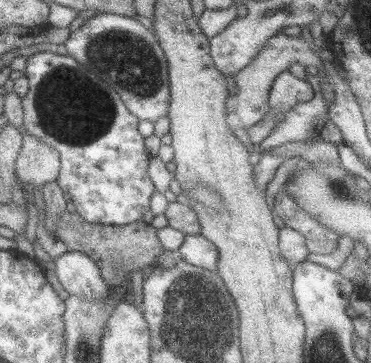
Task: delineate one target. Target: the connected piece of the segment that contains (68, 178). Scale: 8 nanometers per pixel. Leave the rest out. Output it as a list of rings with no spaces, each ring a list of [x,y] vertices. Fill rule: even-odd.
[[[54,49],[37,52],[27,59],[24,74],[29,79],[30,89],[22,98],[22,129],[24,134],[53,147],[61,155],[61,170],[55,181],[63,193],[70,196],[76,213],[93,224],[123,226],[141,220],[150,210],[150,201],[156,192],[148,175],[152,157],[145,149],[145,138],[139,133],[140,121],[121,100],[121,92],[72,56],[58,54]]]

